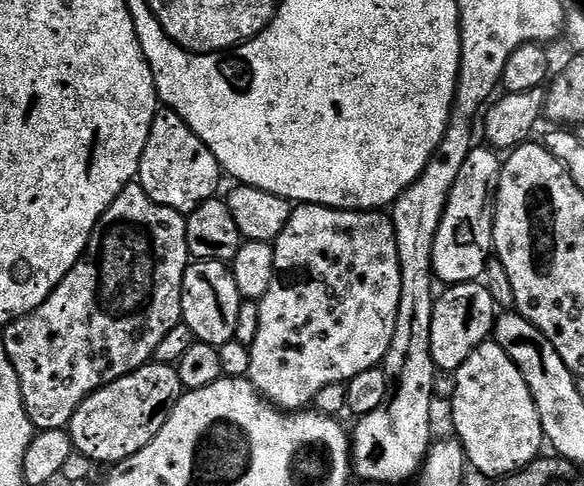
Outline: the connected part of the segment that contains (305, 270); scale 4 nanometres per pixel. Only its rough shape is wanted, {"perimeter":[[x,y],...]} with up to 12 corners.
{"perimeter":[[298,204],[250,383],[305,410],[381,367],[400,260],[382,212]]}

